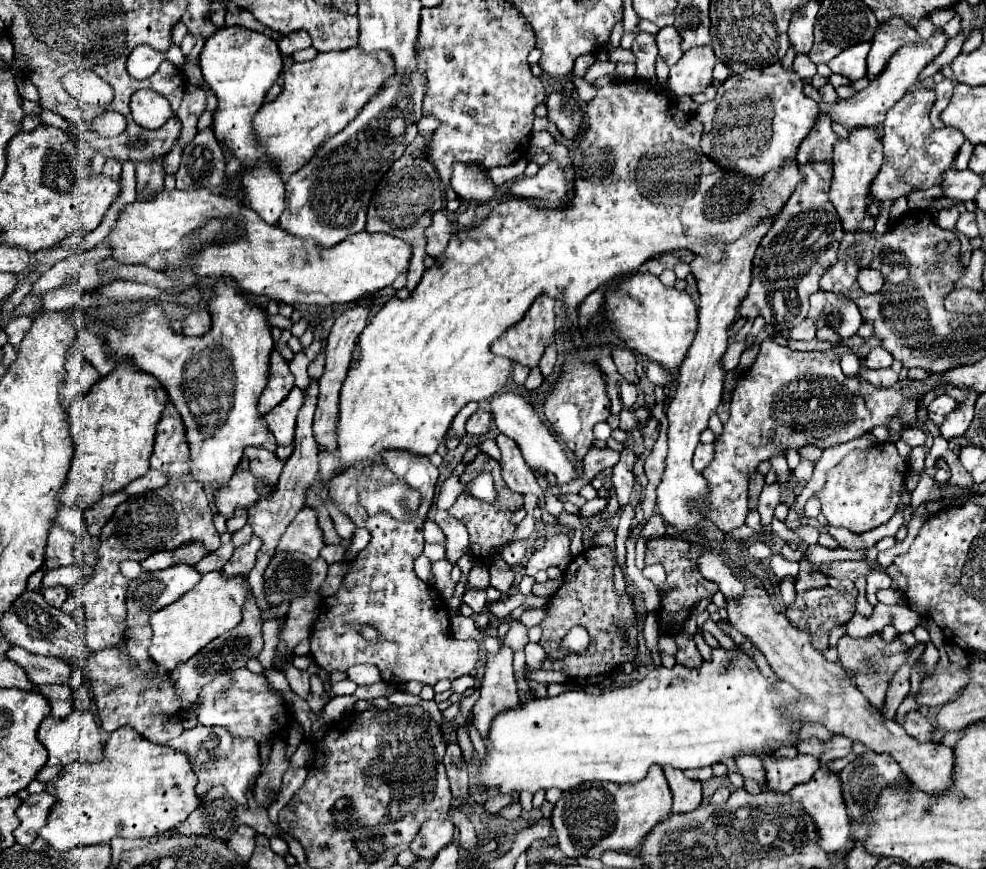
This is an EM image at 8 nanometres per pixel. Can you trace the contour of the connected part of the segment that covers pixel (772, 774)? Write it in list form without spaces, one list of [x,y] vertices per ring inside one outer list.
[[[772,751],[764,753],[762,765],[766,771],[766,787],[770,791],[790,791],[794,785],[812,779],[814,771],[820,767],[818,759],[812,755],[798,755],[794,759],[772,757]]]

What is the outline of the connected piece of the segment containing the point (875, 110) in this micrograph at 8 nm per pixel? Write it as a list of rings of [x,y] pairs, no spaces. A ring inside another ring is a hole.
[[[938,29],[938,33],[936,33],[932,39],[928,39],[928,41],[920,41],[918,45],[916,45],[916,43],[910,43],[910,45],[902,47],[902,49],[890,59],[888,67],[886,67],[876,79],[872,79],[866,89],[858,91],[858,93],[856,93],[854,97],[850,97],[850,99],[840,99],[838,103],[834,103],[834,107],[828,111],[828,115],[832,117],[834,123],[840,123],[840,125],[846,127],[846,129],[856,129],[858,125],[874,125],[874,127],[878,127],[878,125],[884,121],[888,109],[892,109],[894,103],[898,103],[900,97],[904,97],[904,93],[908,93],[908,91],[914,87],[914,83],[916,83],[920,71],[922,71],[936,55],[940,55],[944,47],[946,47],[946,37],[944,37],[942,29]]]

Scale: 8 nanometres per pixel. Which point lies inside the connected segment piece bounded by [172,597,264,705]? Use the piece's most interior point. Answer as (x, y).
(231, 651)

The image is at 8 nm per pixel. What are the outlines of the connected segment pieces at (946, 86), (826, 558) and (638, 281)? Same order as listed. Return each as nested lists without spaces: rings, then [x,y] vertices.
[[[944,78],[940,84],[935,85],[934,89],[936,93],[936,99],[930,111],[929,117],[933,127],[940,129],[945,127],[945,124],[940,119],[939,115],[949,104],[954,90],[954,85],[949,79]]]
[[[819,544],[810,545],[805,553],[805,557],[812,564],[822,564],[834,561],[847,561],[847,560],[862,560],[866,555],[864,549],[860,551],[848,551],[848,549],[826,548]]]
[[[636,273],[608,285],[604,295],[604,311],[600,311],[600,317],[604,315],[628,349],[646,355],[650,361],[660,363],[668,371],[678,371],[696,335],[696,311],[696,303],[686,291],[666,287],[650,273]]]

